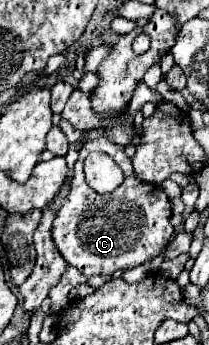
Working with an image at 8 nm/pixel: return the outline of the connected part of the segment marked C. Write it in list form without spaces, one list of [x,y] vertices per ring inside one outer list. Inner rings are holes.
[[[98,139],[82,145],[80,149],[80,157],[74,163],[70,193],[52,223],[52,241],[68,265],[74,265],[84,277],[112,275],[116,269],[132,269],[142,265],[162,251],[174,233],[170,215],[170,201],[162,187],[136,181],[132,175],[132,161],[124,155],[124,147],[108,139]],[[90,151],[104,151],[124,171],[124,183],[112,193],[100,195],[88,187],[82,163]]]

